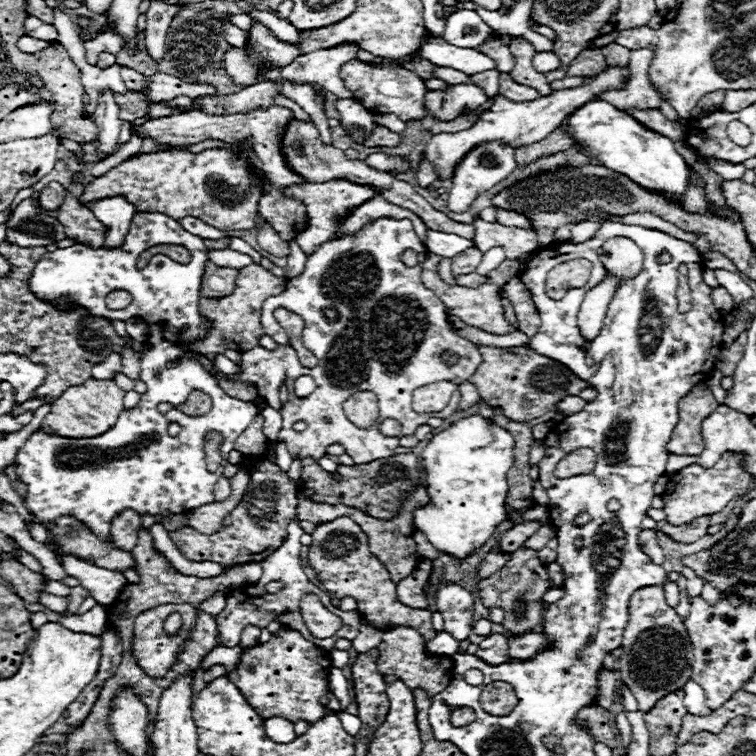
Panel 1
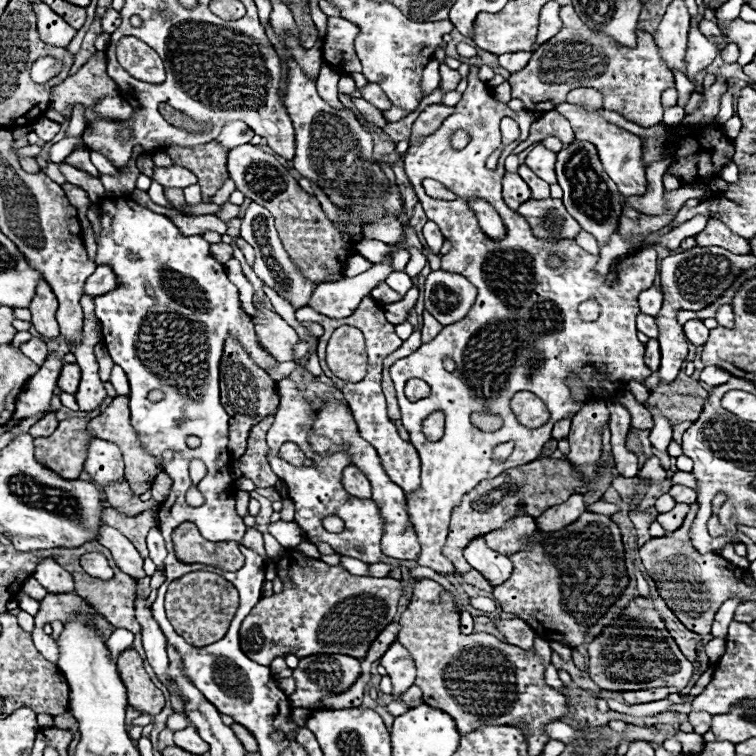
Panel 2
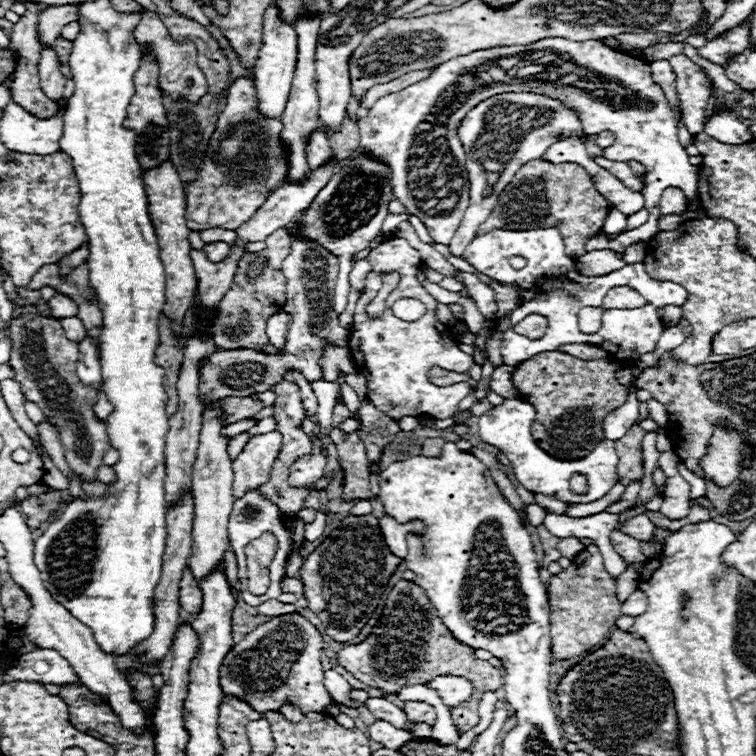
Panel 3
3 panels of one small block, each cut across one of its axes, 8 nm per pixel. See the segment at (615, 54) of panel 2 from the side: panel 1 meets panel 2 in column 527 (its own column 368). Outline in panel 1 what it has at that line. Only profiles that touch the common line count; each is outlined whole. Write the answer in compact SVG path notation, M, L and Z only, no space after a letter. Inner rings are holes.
M358 60L344 64L340 72L346 88L354 92L354 98L360 100L368 110L378 110L382 114L396 114L402 120L422 120L426 114L424 108L424 82L410 70L402 66L368 66Z

